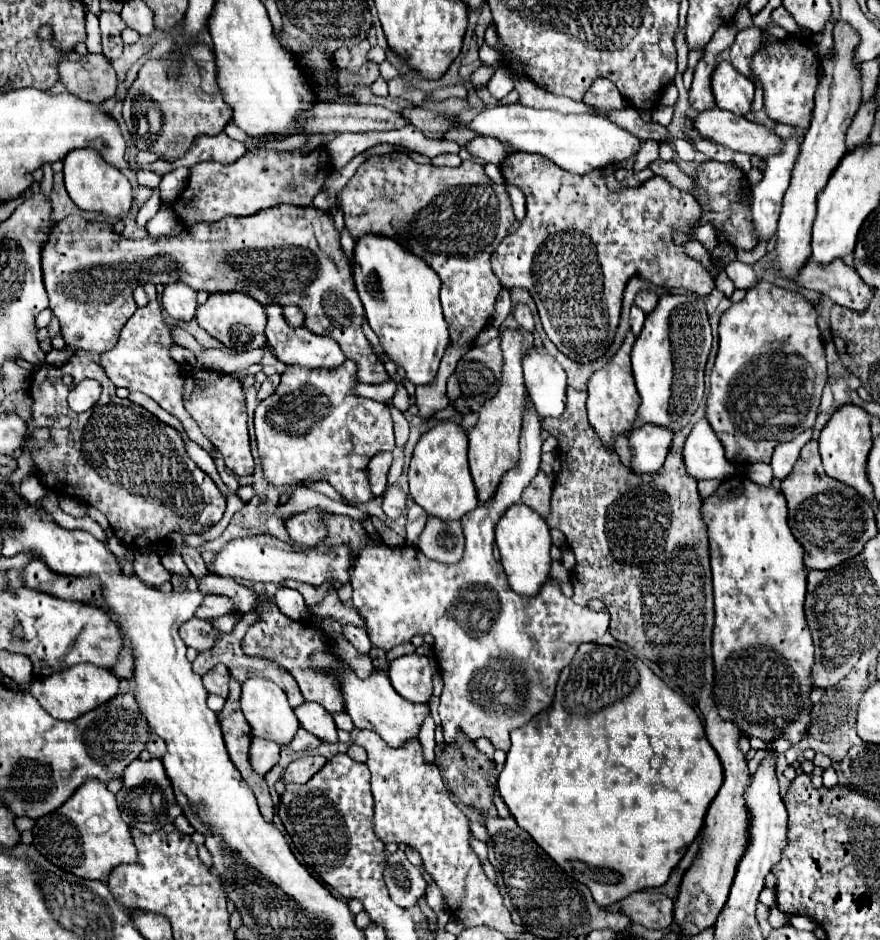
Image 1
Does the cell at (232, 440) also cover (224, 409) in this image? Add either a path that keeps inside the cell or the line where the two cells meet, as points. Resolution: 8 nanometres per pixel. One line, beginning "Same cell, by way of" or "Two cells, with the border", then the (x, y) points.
Same cell, by way of (231, 429)

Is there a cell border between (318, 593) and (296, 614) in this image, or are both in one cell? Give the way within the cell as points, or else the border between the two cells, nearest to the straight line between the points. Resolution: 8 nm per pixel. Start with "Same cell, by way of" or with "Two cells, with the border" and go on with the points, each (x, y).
Two cells, with the border (281, 586), (299, 591), (301, 596), (304, 596), (304, 601), (309, 608)

